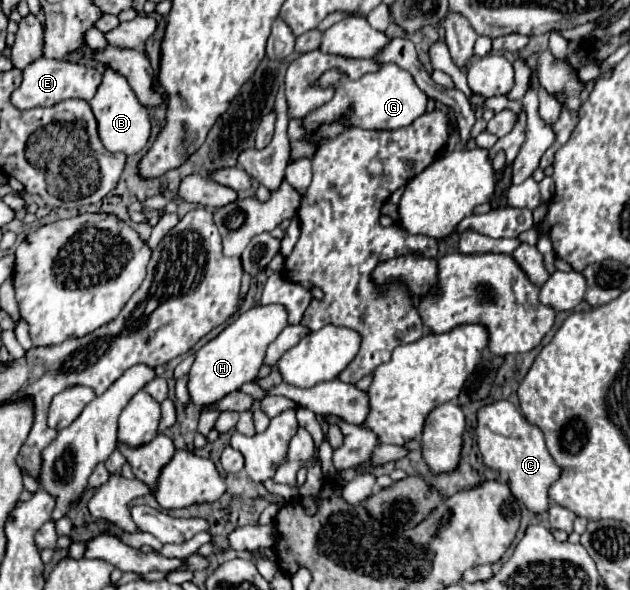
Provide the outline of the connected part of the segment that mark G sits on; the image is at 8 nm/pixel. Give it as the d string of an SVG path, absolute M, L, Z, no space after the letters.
M379 64L379 70L371 74L363 74L359 80L347 78L341 70L327 70L317 82L317 86L327 88L327 86L337 86L335 96L323 104L321 108L313 110L303 118L303 128L307 130L307 138L311 138L319 126L331 124L331 122L341 122L345 128L347 126L359 126L365 130L397 130L409 126L413 120L417 120L425 112L427 96L411 74L407 70L395 66L395 64Z

